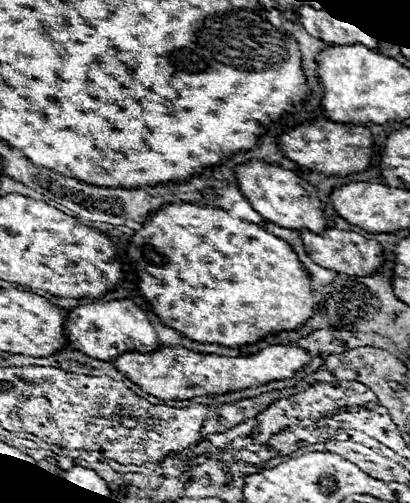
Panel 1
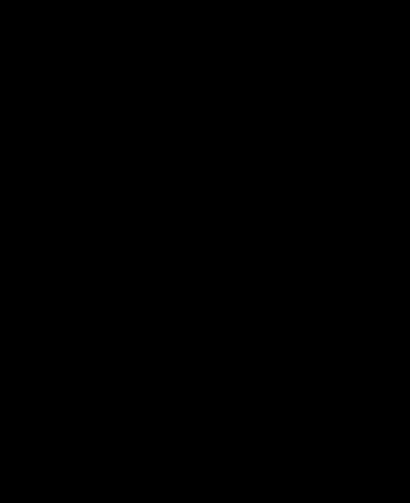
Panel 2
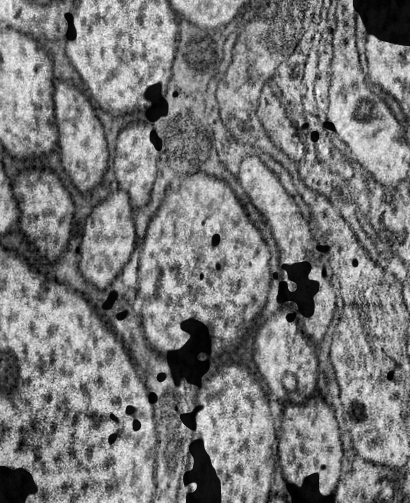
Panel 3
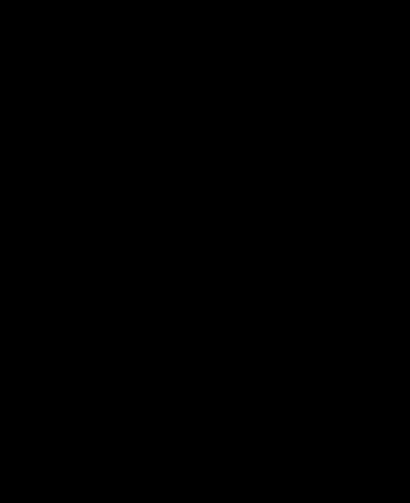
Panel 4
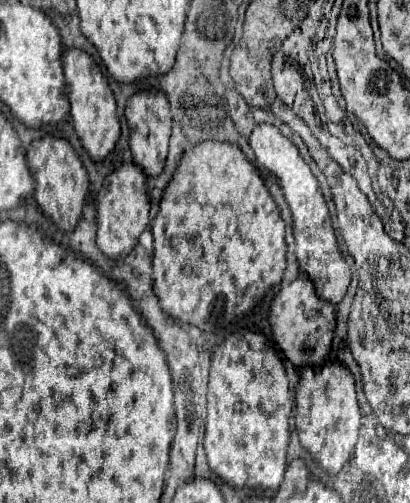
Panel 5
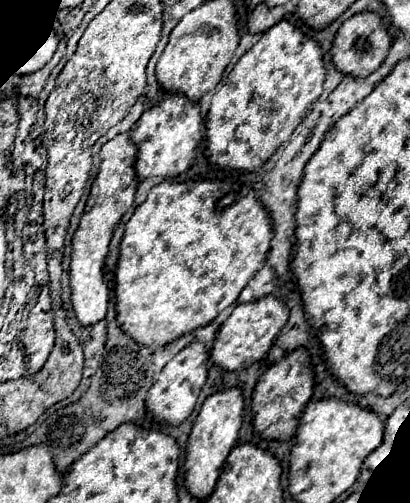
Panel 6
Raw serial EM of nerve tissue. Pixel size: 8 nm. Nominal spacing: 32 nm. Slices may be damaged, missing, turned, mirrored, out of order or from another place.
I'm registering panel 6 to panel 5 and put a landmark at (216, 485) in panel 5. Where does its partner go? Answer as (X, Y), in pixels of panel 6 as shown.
(332, 55)

